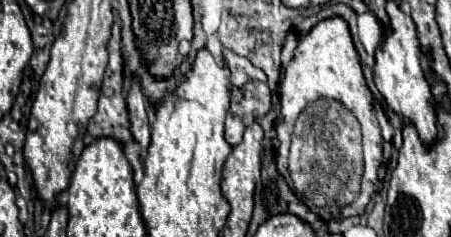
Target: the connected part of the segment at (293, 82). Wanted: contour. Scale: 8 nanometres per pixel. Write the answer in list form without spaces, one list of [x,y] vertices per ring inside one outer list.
[[[331,17],[315,25],[307,35],[299,37],[299,45],[295,49],[293,61],[285,69],[285,81],[281,85],[281,111],[277,117],[277,139],[279,139],[279,149],[277,149],[277,171],[285,179],[287,185],[291,185],[289,171],[287,171],[287,155],[289,155],[289,139],[293,125],[299,117],[299,113],[311,103],[321,97],[337,99],[341,101],[361,123],[363,131],[363,161],[365,161],[365,171],[361,177],[361,193],[353,201],[353,205],[341,209],[339,219],[347,219],[353,215],[363,215],[369,199],[375,191],[375,181],[379,179],[379,167],[381,167],[381,127],[375,117],[373,109],[373,95],[365,83],[365,77],[361,73],[361,59],[355,51],[355,45],[351,41],[351,33],[347,23],[341,17]]]

